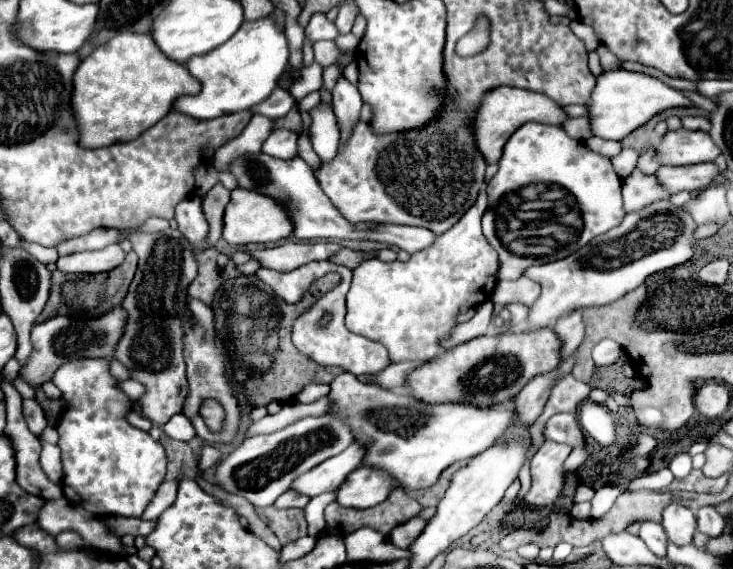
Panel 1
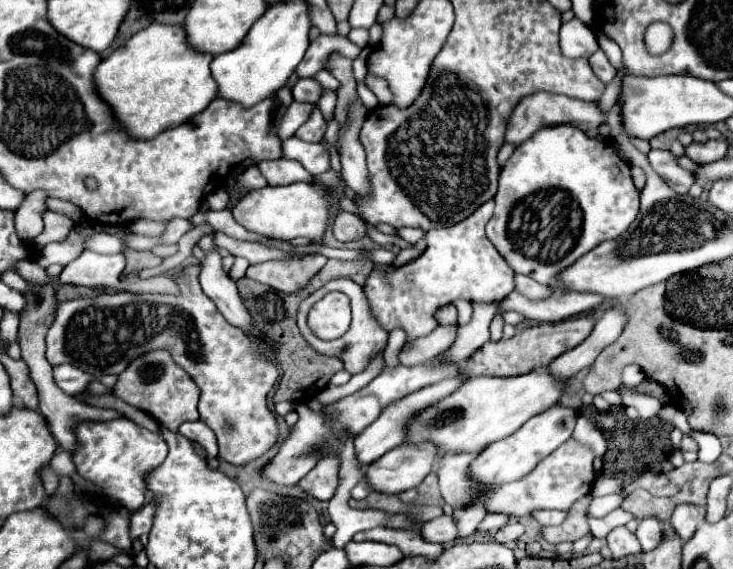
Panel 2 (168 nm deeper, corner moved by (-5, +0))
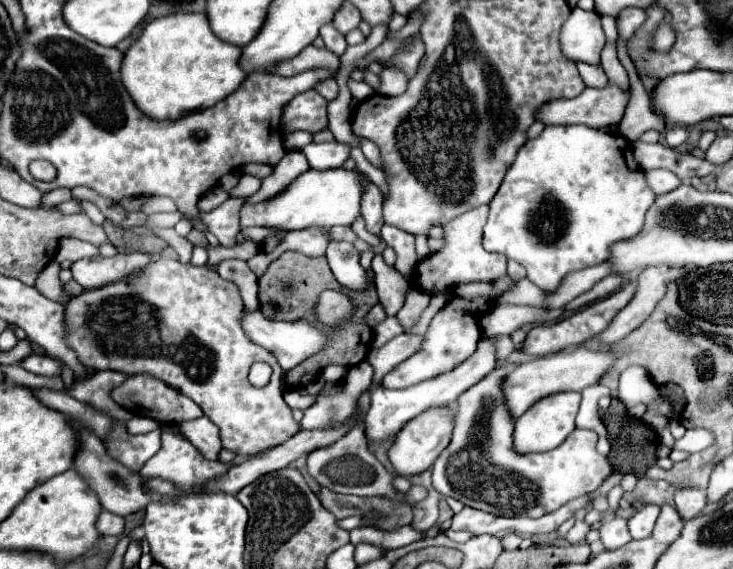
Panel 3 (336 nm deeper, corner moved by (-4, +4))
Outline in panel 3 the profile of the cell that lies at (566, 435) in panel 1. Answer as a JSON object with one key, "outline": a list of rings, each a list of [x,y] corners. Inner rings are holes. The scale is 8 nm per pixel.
{"outline":[[[568,391],[568,393],[554,393],[540,401],[536,401],[522,417],[516,419],[514,429],[514,447],[520,453],[540,453],[558,447],[572,431],[574,431],[574,419],[580,407],[580,393]]]}

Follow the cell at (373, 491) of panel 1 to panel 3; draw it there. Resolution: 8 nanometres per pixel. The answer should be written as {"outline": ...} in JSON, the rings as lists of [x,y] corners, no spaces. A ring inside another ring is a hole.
{"outline":[[[432,407],[424,413],[420,413],[418,417],[410,419],[406,423],[406,427],[398,431],[396,443],[388,451],[394,471],[404,477],[412,477],[412,475],[426,471],[436,461],[436,457],[448,447],[450,437],[452,437],[452,429],[454,429],[454,413],[448,407]]]}

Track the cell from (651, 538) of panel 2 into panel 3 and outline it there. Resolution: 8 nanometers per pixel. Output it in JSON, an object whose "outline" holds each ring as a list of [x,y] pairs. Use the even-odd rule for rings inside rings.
{"outline":[[[646,503],[640,511],[636,511],[636,513],[628,519],[630,535],[632,535],[634,539],[644,539],[644,537],[652,535],[652,529],[654,529],[654,523],[656,523],[656,519],[658,519],[658,513],[660,513],[660,507],[658,507],[658,505]]]}

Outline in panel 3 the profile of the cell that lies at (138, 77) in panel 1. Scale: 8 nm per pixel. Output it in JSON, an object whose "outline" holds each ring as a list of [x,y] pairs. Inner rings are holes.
{"outline":[[[176,13],[154,19],[146,25],[140,39],[126,51],[122,79],[124,87],[128,87],[128,93],[132,95],[140,111],[158,121],[178,119],[186,113],[208,109],[222,101],[224,97],[228,97],[230,93],[234,93],[248,77],[248,71],[240,65],[240,57],[242,57],[240,47],[226,43],[214,35],[206,13]]]}

